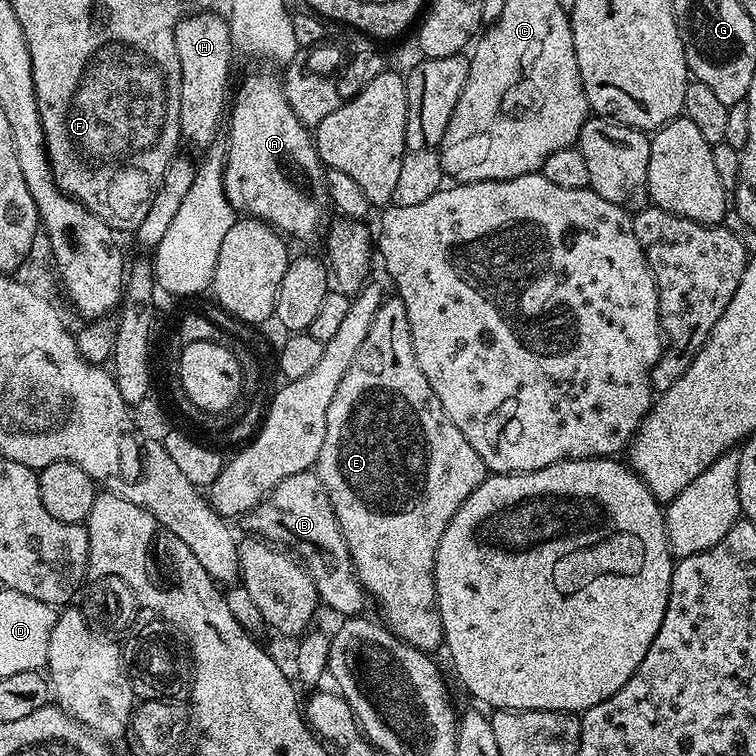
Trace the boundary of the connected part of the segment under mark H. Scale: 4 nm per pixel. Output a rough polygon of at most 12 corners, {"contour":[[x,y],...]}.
{"contour":[[212,12],[175,26],[183,141],[209,149],[223,121],[231,25]]}

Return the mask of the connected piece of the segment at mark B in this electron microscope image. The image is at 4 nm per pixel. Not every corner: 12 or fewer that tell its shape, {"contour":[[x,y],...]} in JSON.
{"contour":[[315,471],[290,474],[248,513],[340,618],[370,597]]}

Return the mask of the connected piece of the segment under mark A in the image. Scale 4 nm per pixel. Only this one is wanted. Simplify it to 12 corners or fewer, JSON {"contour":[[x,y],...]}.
{"contour":[[256,70],[227,117],[237,213],[312,240],[333,207],[313,133]]}

